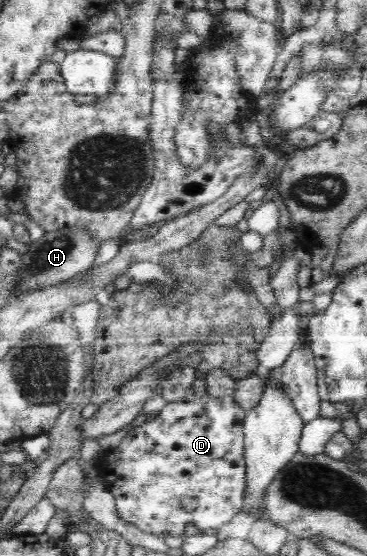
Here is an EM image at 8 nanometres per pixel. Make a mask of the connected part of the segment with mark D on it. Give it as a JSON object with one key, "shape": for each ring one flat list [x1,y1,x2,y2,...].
{"shape":[[194,392,186,394,184,399,173,401,166,404,166,407,158,413,158,415,150,420,142,420,137,422,134,427,130,428,130,433,124,437,124,441,110,453,106,455,100,465,96,465,102,473,101,478,105,483,106,489,112,495,112,501,115,505,115,513,122,521,130,521,130,525,134,525,141,533,172,533,172,535,182,535,186,531,186,525,198,525,200,529,219,529,228,523,242,507,243,493,245,489,246,468,245,468,245,435,243,432,243,419,245,411,239,409,237,403,231,397,214,398,206,394,205,396,198,397]]}

